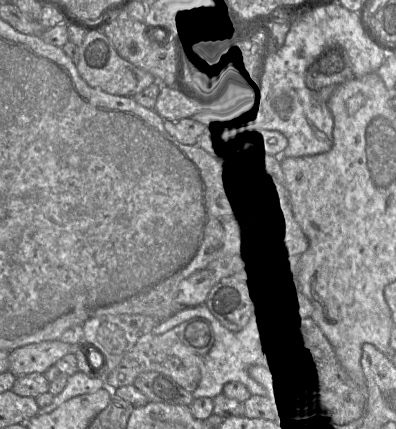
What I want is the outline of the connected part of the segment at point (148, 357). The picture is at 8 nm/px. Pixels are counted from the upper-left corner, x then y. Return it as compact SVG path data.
M201 318L184 322L162 335L145 334L138 339L120 364L108 374L106 386L115 391L117 388L134 384L141 373L155 371L170 376L184 389L193 393L199 385L204 360L214 341L212 326L206 319Z

